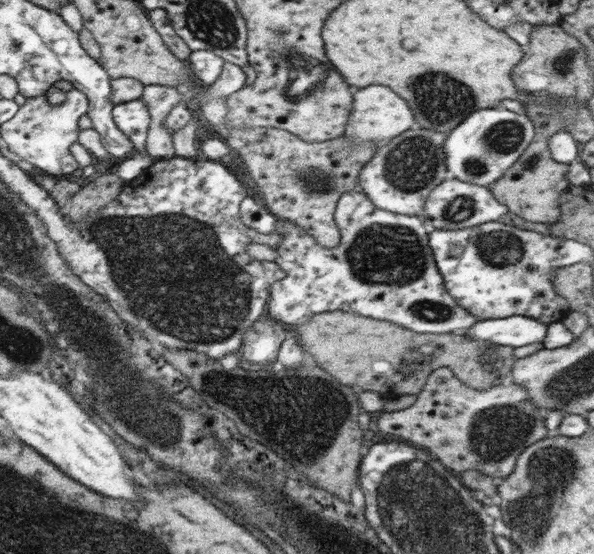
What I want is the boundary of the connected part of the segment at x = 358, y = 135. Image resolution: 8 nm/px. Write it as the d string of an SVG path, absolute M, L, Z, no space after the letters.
M370 85L370 87L364 87L360 91L356 89L354 92L353 107L342 136L352 137L352 144L366 140L380 143L384 139L392 139L392 137L408 131L414 123L416 123L414 115L402 97L398 97L390 87Z

